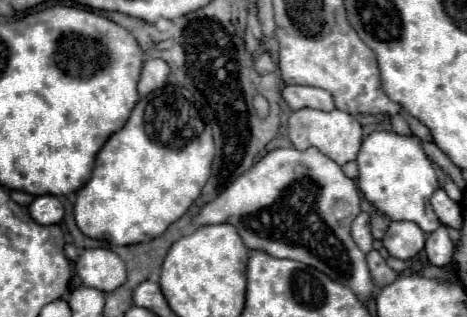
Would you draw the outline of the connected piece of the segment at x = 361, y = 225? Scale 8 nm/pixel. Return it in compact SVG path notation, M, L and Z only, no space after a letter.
M358 214L354 218L352 238L364 254L368 254L372 250L372 234L370 234L370 216L368 214Z

